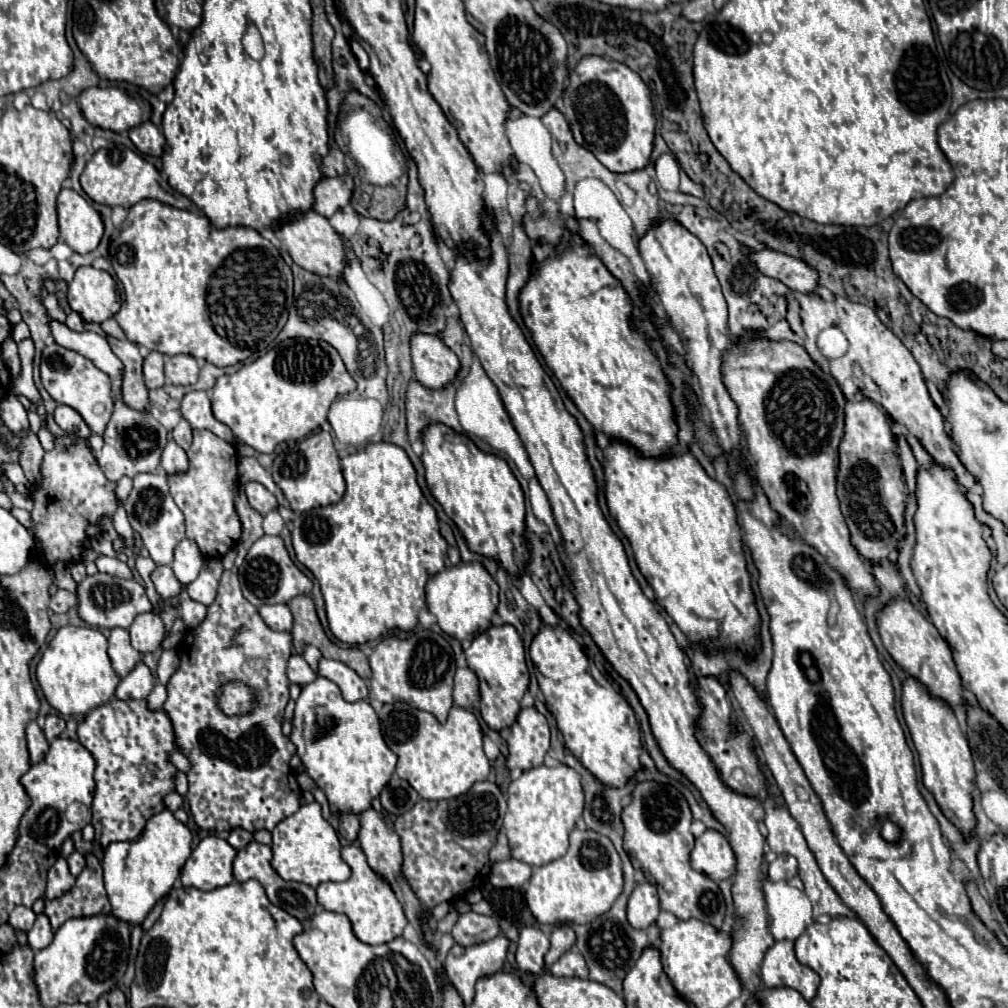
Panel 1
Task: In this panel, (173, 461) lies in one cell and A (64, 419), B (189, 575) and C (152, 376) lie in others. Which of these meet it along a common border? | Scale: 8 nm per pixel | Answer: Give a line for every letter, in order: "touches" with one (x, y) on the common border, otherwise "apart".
A: apart
B: apart
C: apart

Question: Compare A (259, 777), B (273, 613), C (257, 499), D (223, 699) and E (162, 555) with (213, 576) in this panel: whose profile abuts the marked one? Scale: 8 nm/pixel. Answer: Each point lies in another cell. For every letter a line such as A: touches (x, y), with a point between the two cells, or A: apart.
A: touches (217, 589)
B: apart
C: apart
D: apart
E: apart

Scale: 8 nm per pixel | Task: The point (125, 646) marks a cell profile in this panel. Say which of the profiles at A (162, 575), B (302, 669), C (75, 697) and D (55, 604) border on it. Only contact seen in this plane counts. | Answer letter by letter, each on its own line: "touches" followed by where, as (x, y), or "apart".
A: apart
B: apart
C: touches (110, 660)
D: apart

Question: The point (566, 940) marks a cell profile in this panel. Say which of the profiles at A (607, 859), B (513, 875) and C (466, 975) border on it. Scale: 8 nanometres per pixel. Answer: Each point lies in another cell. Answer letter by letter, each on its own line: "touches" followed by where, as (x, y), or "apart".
A: touches (562, 924)
B: apart
C: apart

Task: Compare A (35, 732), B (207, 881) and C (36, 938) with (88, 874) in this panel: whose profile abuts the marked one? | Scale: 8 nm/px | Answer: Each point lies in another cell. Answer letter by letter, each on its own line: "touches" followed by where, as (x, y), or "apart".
A: apart
B: apart
C: touches (49, 922)

